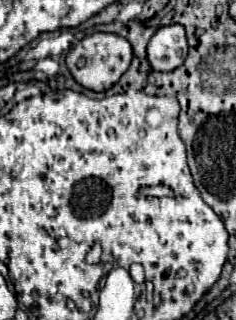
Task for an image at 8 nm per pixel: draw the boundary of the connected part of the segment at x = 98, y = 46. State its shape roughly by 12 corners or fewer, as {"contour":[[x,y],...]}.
{"contour":[[93,33],[65,65],[79,85],[107,91],[131,65],[127,39]]}

